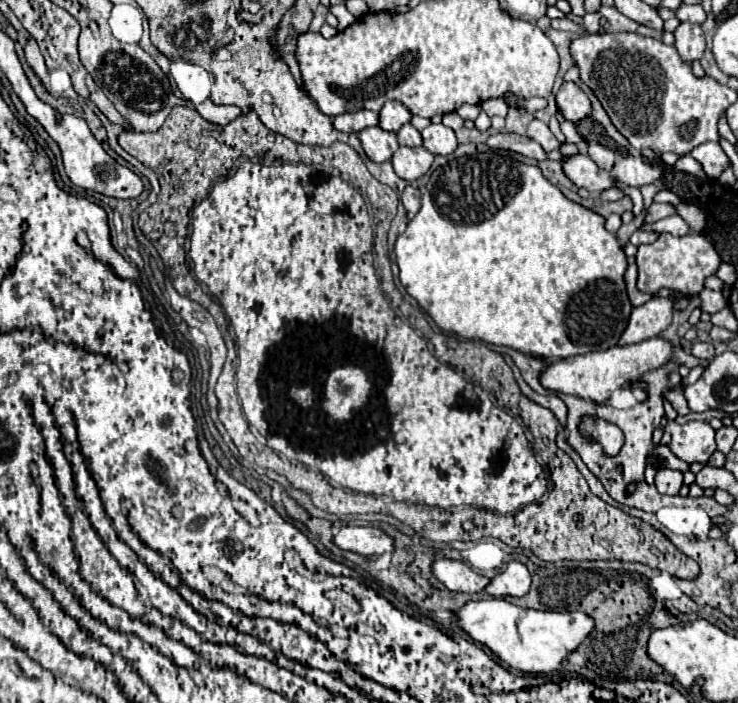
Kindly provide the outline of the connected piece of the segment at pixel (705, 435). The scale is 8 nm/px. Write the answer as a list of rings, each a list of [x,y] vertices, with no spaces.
[[[675,421],[667,423],[671,433],[671,453],[687,463],[707,463],[713,455],[715,447],[715,431],[705,421],[689,421],[685,425],[677,425]]]

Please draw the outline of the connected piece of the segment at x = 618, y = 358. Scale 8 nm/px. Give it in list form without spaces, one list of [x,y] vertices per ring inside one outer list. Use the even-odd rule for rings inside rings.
[[[655,337],[655,339],[647,339],[641,343],[633,343],[633,345],[617,345],[617,347],[609,347],[603,351],[593,351],[587,355],[575,355],[571,359],[555,361],[541,375],[541,383],[543,383],[543,387],[557,391],[557,393],[569,393],[569,395],[577,395],[577,397],[591,399],[597,403],[605,403],[615,389],[621,389],[625,383],[637,379],[639,375],[643,375],[647,371],[663,367],[665,363],[677,363],[677,365],[685,365],[689,369],[693,369],[697,365],[703,365],[705,368],[709,365],[708,360],[693,357],[681,345],[673,345],[667,339]]]

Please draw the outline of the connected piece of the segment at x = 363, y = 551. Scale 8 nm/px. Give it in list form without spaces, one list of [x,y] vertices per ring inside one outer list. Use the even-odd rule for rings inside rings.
[[[341,527],[337,535],[333,535],[333,543],[343,551],[353,551],[363,557],[393,551],[389,535],[375,527]]]

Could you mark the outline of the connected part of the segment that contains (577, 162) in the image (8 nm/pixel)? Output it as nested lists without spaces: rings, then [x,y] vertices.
[[[575,155],[563,163],[565,175],[577,185],[585,187],[593,197],[599,197],[605,189],[613,187],[609,171],[597,167],[597,163],[587,155]]]

